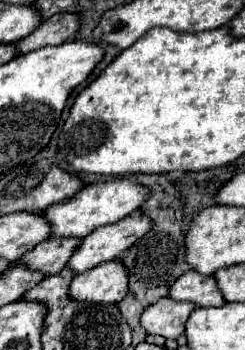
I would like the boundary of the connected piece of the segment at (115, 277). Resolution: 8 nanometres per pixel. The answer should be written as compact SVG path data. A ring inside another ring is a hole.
M122 260L102 262L92 270L76 274L70 294L82 302L118 304L128 294L128 268Z

